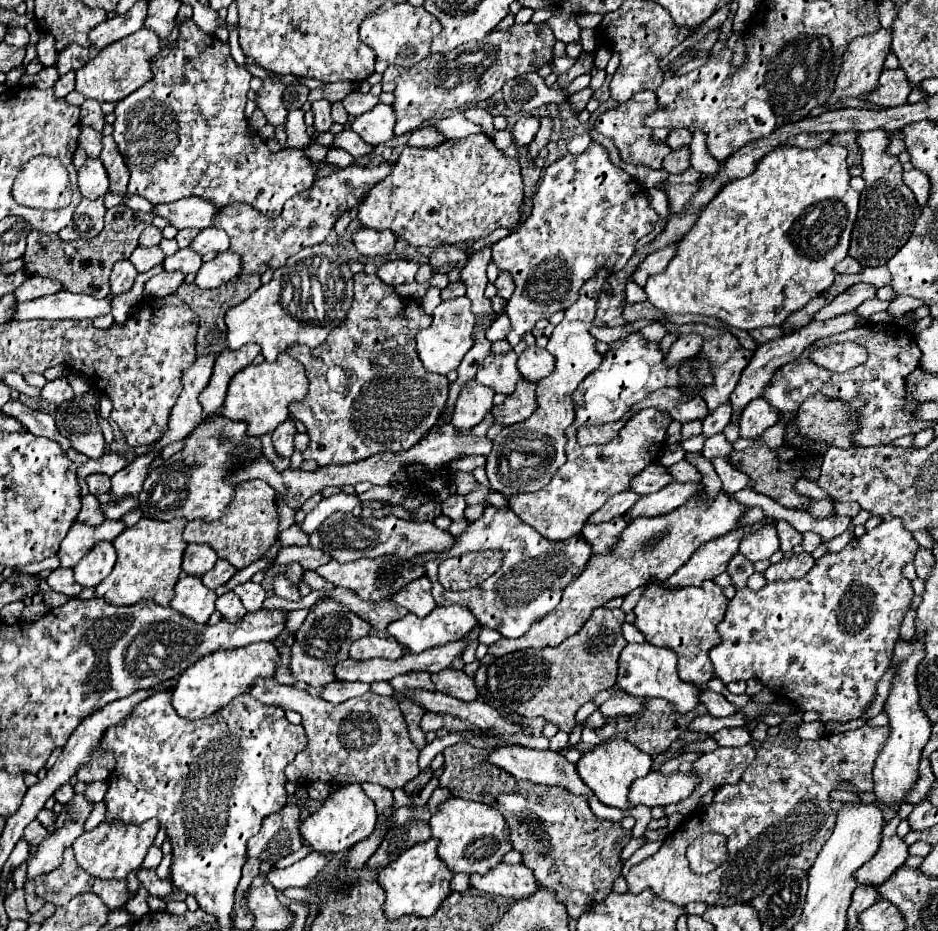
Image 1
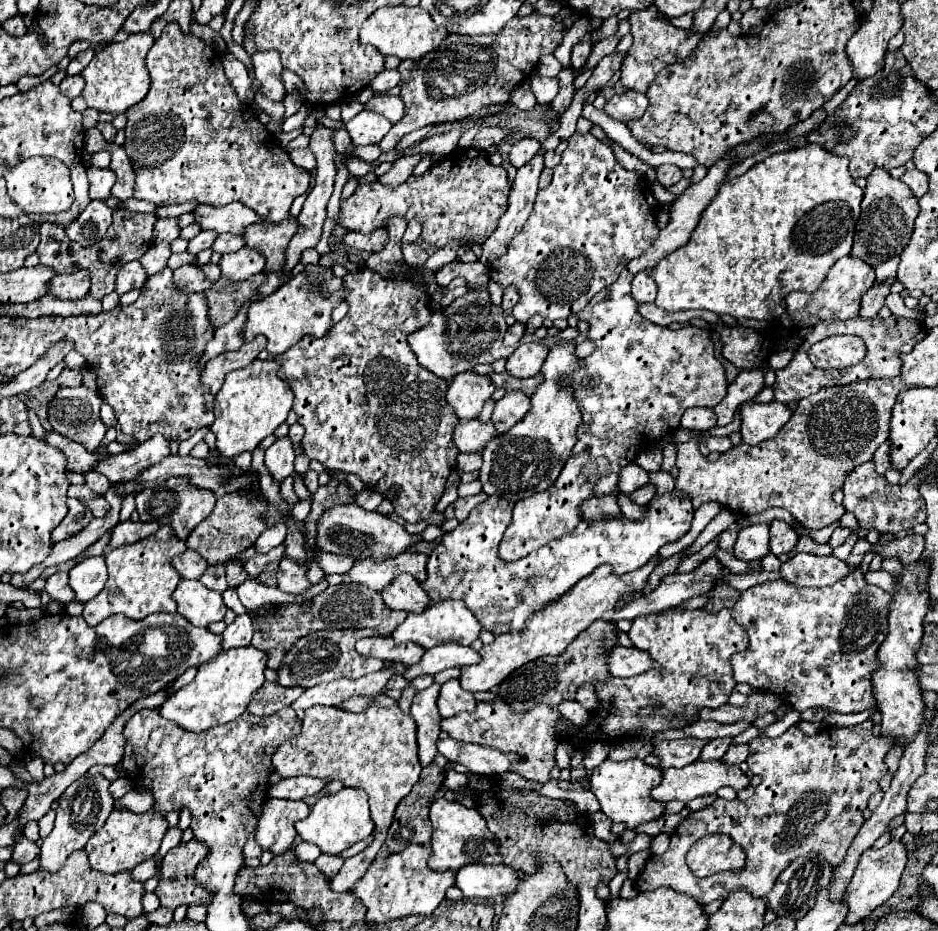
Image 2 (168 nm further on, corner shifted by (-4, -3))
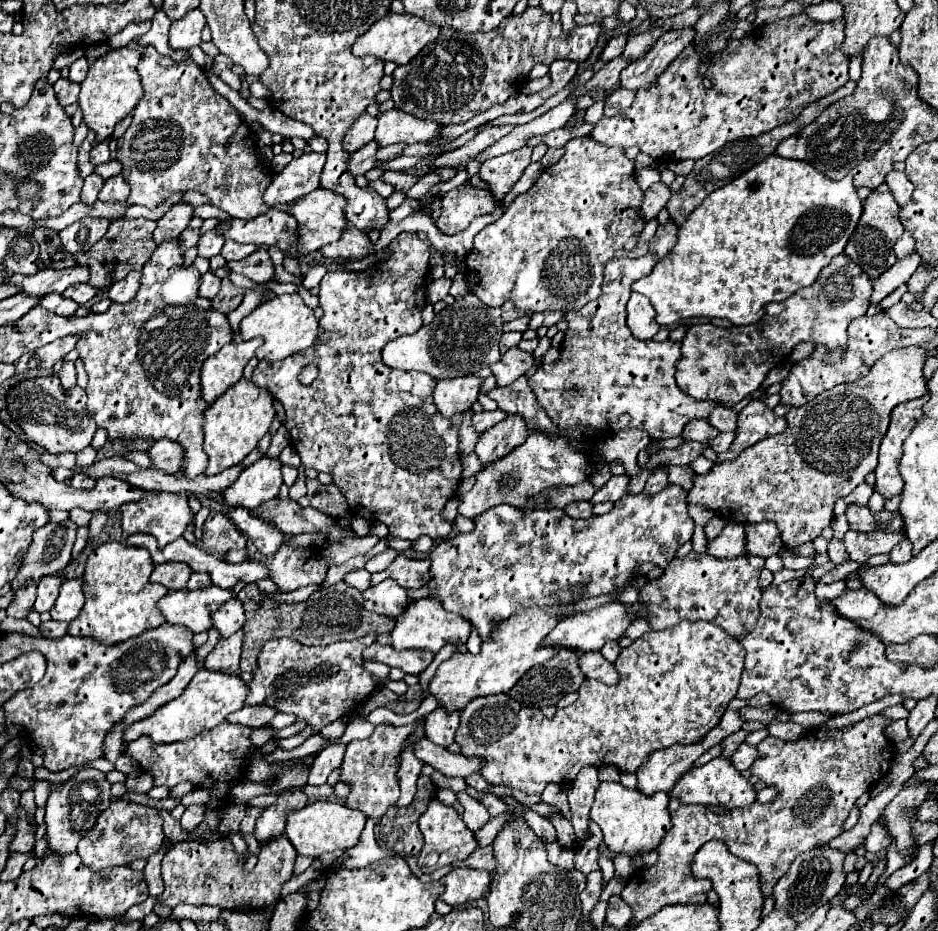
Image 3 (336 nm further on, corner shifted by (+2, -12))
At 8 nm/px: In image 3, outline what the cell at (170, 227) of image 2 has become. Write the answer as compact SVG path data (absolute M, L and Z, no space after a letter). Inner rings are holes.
M185 202L175 204L161 220L157 220L157 228L153 232L155 242L161 244L165 240L175 240L189 226L193 218L193 210L195 208L191 204L185 204Z

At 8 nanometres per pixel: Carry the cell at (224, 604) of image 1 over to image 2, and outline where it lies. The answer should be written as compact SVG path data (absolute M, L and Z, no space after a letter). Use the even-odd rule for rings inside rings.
M237 615L231 625L223 631L223 649L249 645L253 636L252 617Z

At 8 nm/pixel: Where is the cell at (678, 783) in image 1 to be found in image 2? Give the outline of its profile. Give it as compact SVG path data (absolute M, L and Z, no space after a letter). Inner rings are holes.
M695 761L687 767L681 767L681 769L667 769L663 771L663 779L657 787L651 789L651 797L659 803L667 803L667 801L681 801L681 803L689 803L693 801L695 797L701 797L701 795L711 795L711 793L717 793L719 787L723 785L729 785L737 791L741 791L743 787L749 785L749 779L747 775L739 769L739 767L731 767L731 765L725 765L721 761Z

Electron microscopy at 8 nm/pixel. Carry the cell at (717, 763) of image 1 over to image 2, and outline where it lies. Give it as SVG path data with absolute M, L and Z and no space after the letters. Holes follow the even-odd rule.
M731 745L721 761L727 765L741 765L747 759L747 753L749 753L749 745Z

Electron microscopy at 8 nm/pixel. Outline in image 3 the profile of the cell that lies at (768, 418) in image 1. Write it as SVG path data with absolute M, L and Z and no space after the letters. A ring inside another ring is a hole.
M751 400L743 408L743 412L739 414L735 440L733 440L731 448L727 452L719 454L717 460L719 462L735 460L737 454L741 454L745 448L757 444L759 440L763 440L767 436L781 434L785 428L787 428L787 420L785 418L777 418L773 414L773 410L765 406L763 400Z

